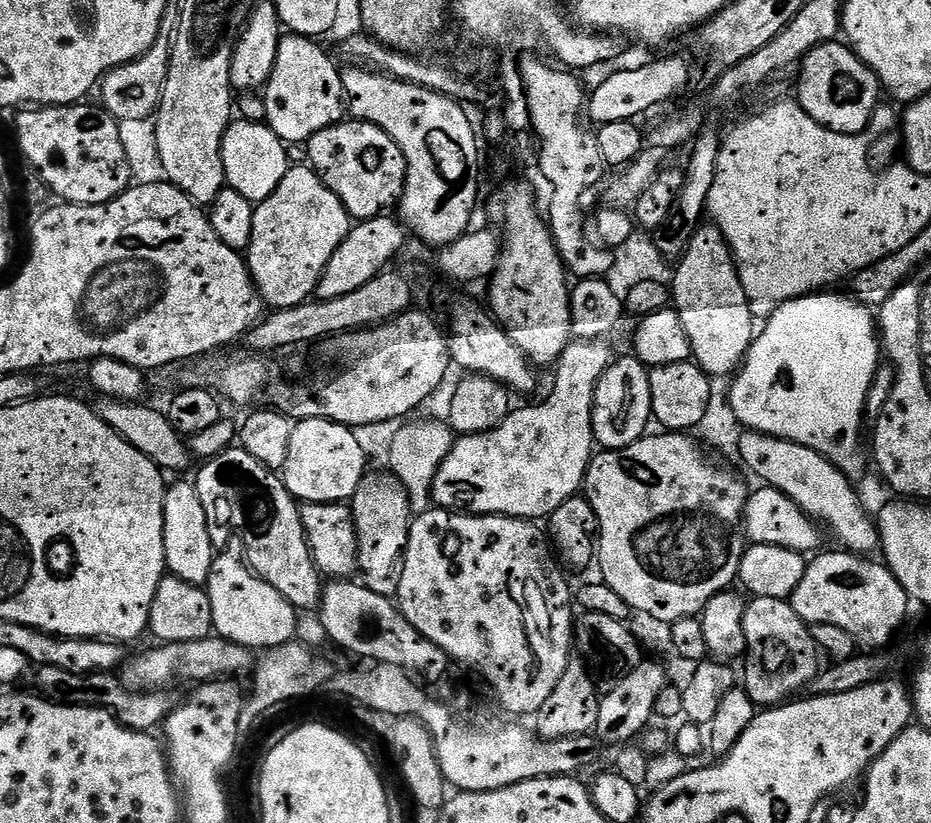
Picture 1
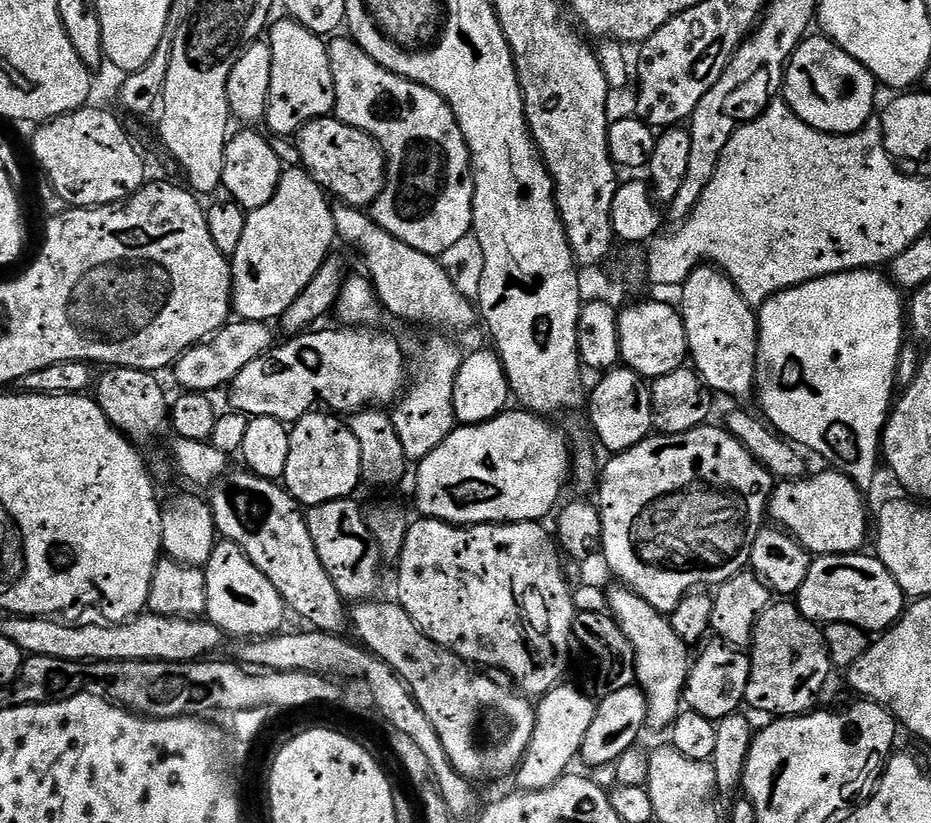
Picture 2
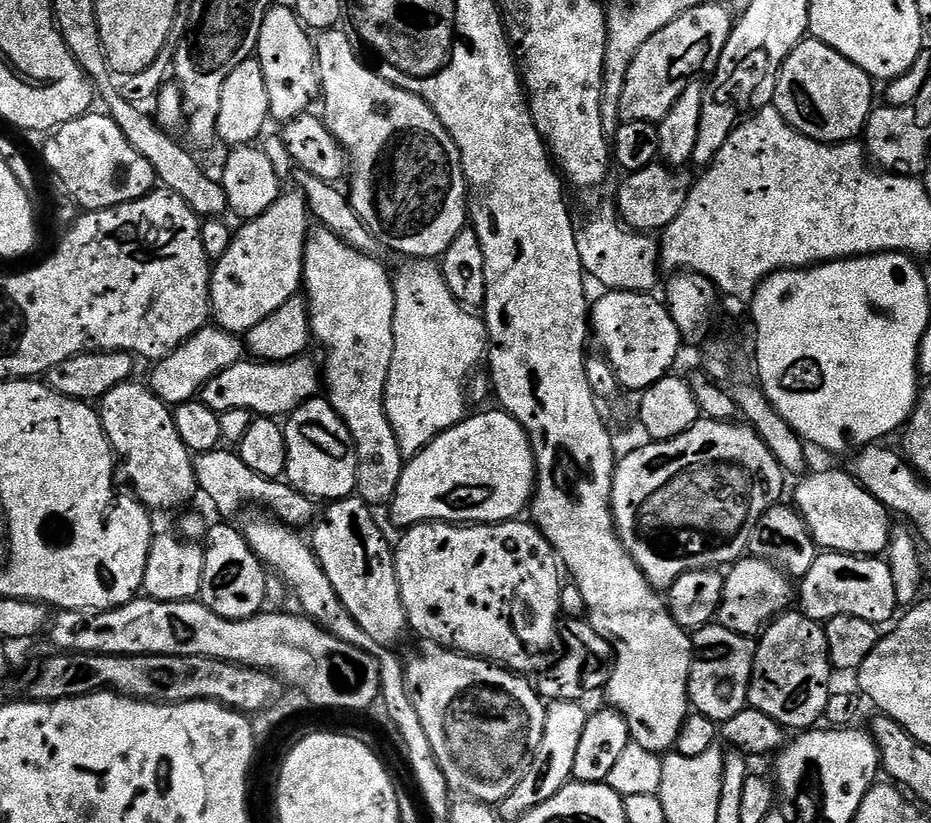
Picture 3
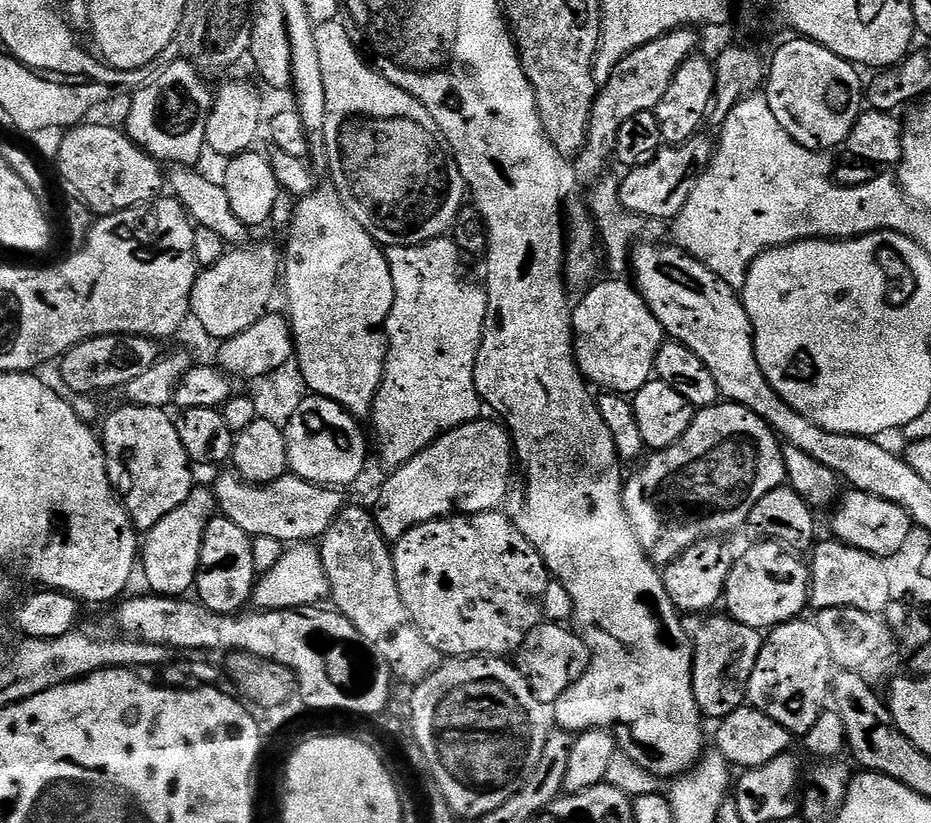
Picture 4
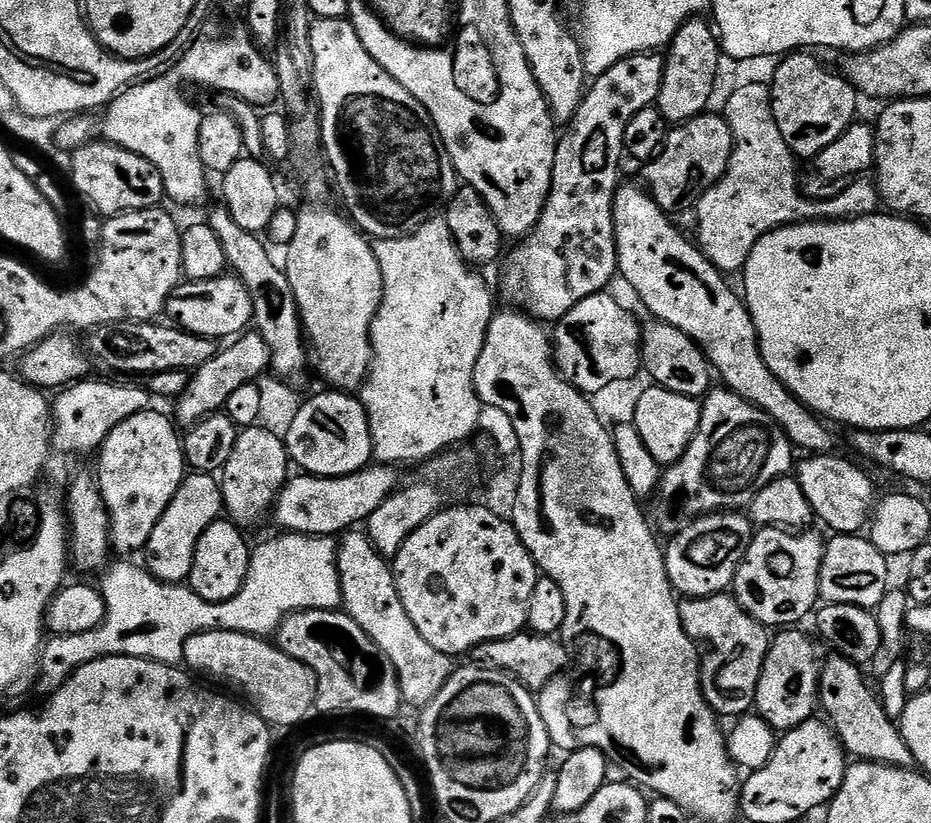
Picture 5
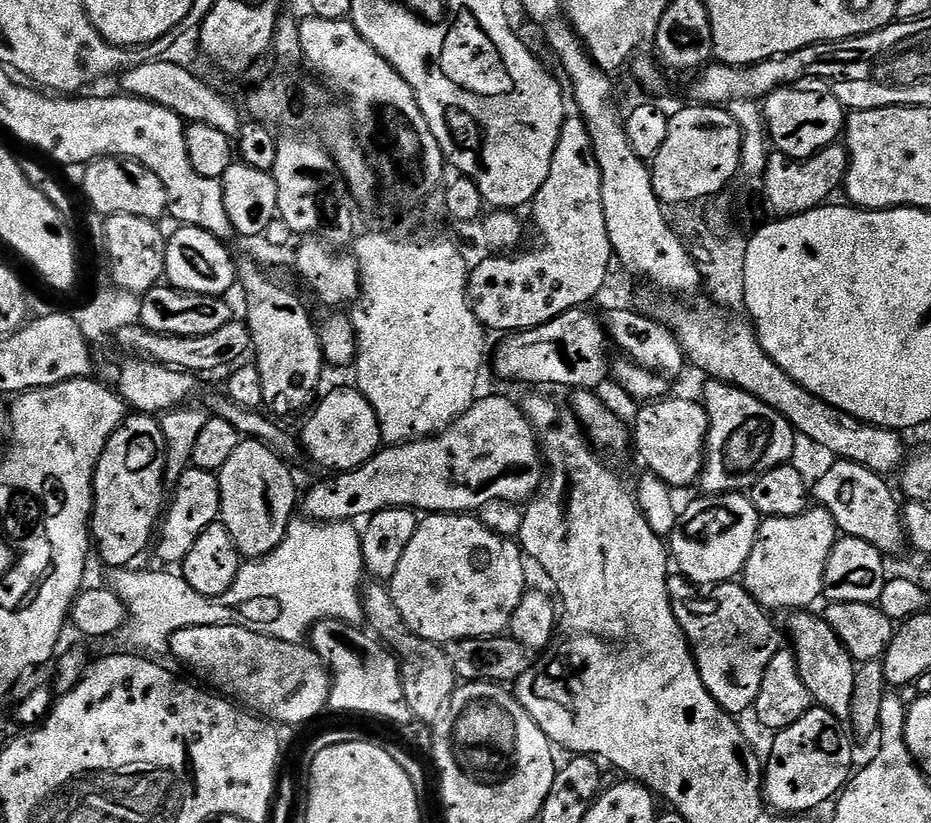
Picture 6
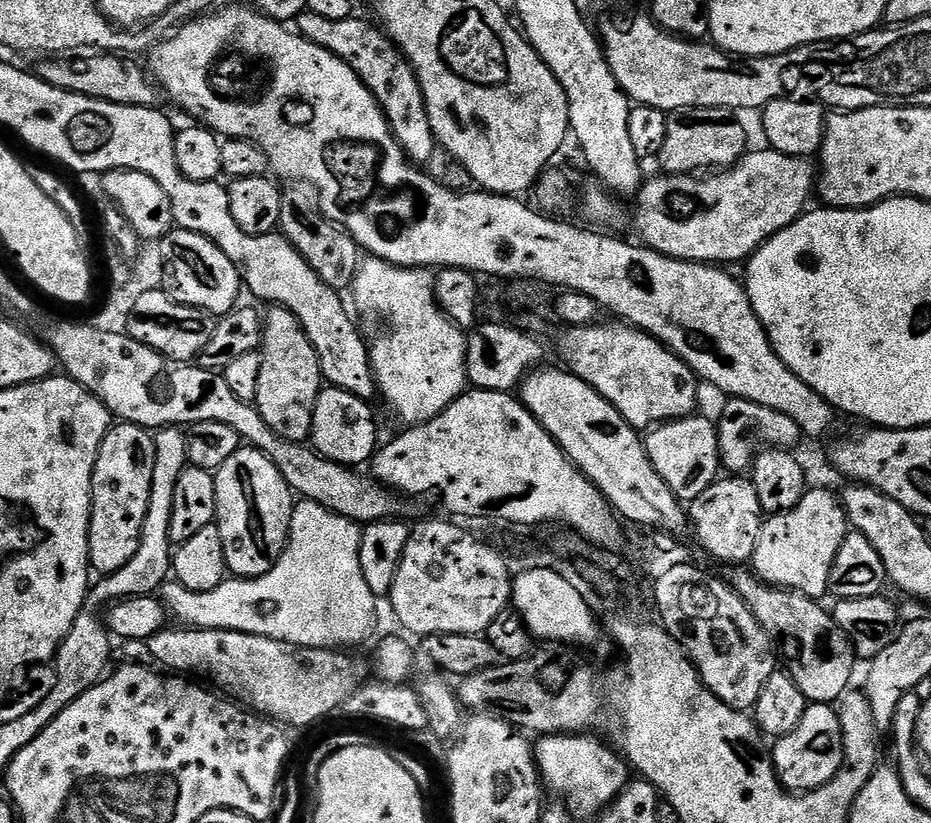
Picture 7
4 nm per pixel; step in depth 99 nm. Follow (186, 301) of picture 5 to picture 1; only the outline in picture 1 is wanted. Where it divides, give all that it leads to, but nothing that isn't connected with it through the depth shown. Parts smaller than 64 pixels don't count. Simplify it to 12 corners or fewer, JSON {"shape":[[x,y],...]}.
{"shape":[[310,166],[255,205],[246,249],[272,310],[315,293],[350,227]]}

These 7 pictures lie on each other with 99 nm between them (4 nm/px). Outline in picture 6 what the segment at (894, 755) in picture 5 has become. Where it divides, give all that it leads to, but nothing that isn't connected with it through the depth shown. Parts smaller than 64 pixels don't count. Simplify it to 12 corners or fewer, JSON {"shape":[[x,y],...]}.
{"shape":[[796,610],[791,651],[813,701],[849,719],[857,665],[823,615]]}

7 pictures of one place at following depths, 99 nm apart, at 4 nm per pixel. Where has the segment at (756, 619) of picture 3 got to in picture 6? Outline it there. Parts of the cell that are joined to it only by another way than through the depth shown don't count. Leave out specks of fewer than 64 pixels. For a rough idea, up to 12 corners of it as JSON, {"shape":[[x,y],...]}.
{"shape":[[819,506],[761,519],[742,573],[765,610],[808,610],[836,545]]}

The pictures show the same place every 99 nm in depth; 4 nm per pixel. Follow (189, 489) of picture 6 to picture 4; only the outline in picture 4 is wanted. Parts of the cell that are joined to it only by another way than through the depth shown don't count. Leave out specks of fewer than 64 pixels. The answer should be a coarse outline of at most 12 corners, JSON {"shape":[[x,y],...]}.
{"shape":[[215,491],[190,498],[143,537],[155,595],[193,591]]}

